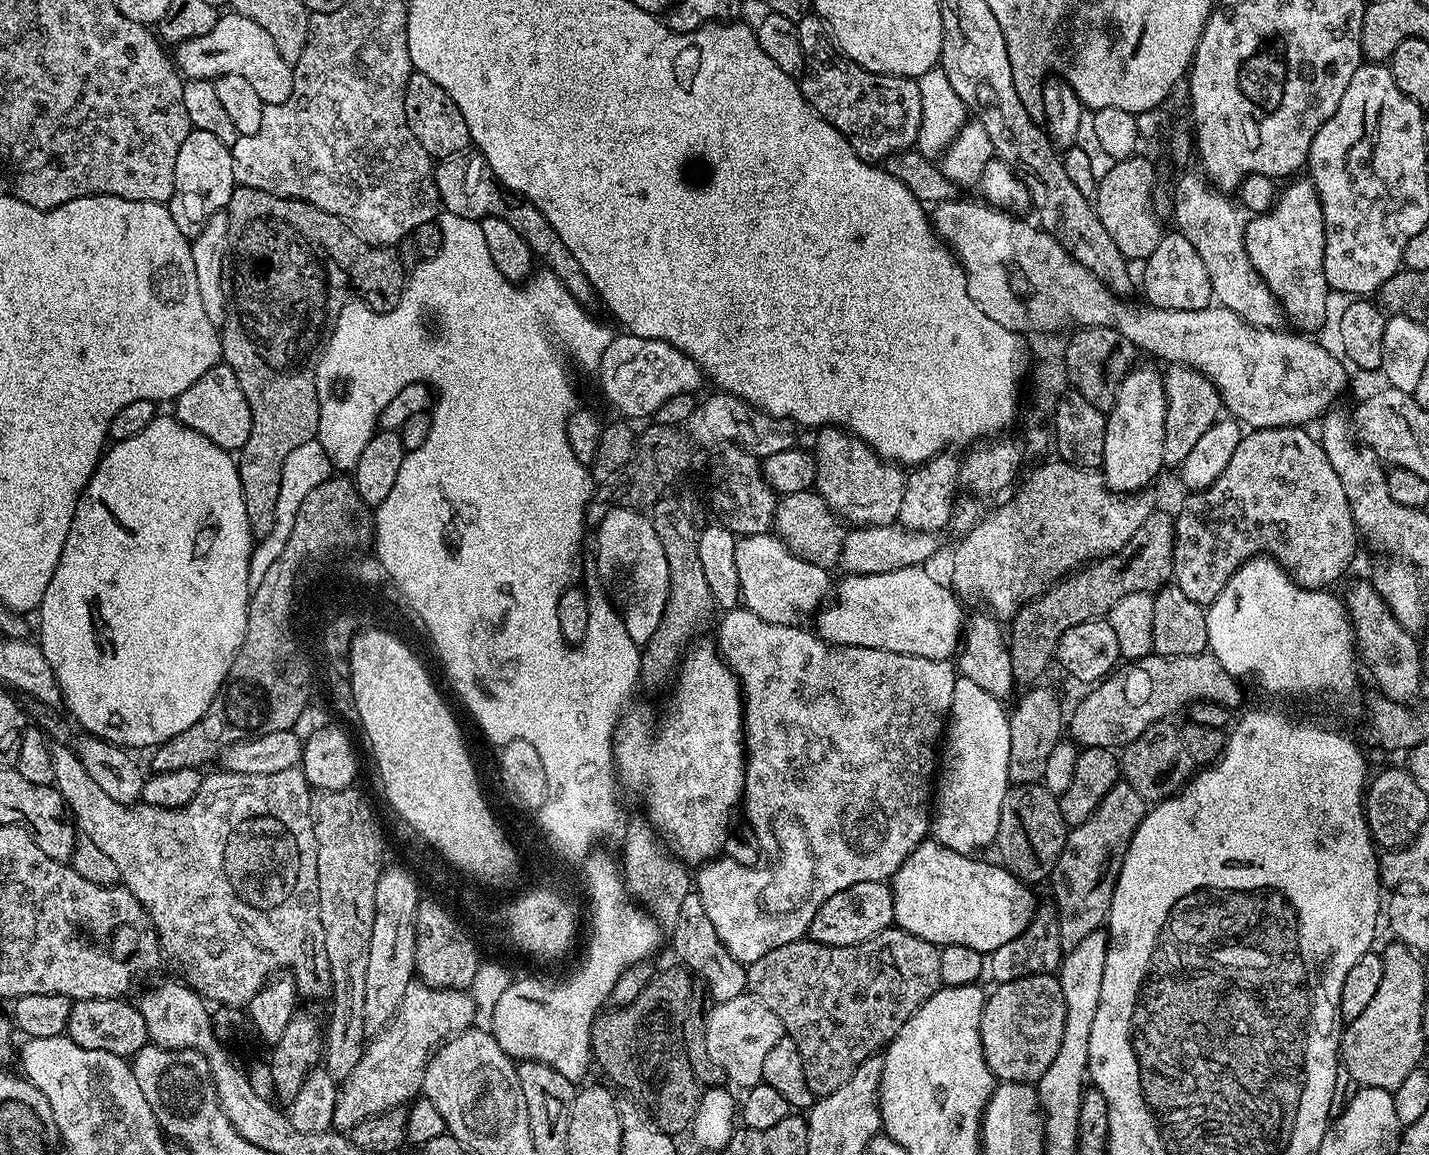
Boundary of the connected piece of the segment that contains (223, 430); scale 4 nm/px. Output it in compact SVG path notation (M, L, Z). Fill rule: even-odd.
M223 362L214 365L190 390L175 397L175 419L184 427L210 438L220 448L235 453L250 438L250 406L246 402L246 394L242 394L242 386L238 386L238 374L230 370Z

